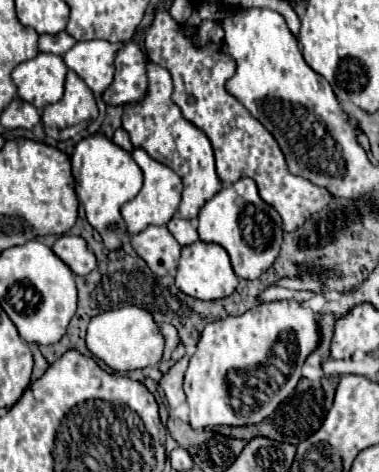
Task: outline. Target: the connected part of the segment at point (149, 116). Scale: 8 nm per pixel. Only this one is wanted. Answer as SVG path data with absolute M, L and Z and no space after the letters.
M147 61L147 95L139 103L123 107L123 129L129 133L135 147L143 147L155 161L171 167L183 181L183 199L179 215L183 219L195 219L199 209L221 189L221 181L215 173L213 149L203 131L191 121L183 119L179 107L171 101L173 81L167 69Z

